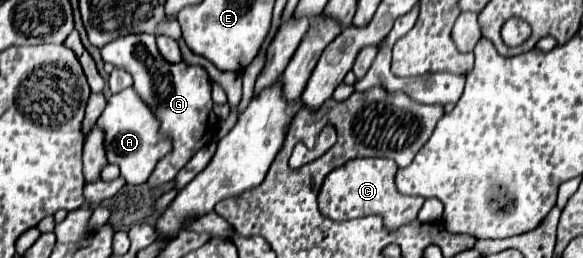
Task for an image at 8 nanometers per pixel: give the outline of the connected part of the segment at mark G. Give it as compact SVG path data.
M137 33L119 37L101 49L105 63L113 63L117 69L125 69L133 75L133 87L143 103L159 119L159 131L171 137L171 153L167 153L147 179L149 187L159 187L175 179L177 171L201 149L205 147L217 131L217 117L213 113L211 101L211 79L201 65L187 65L185 61L169 63L157 49L155 35Z

